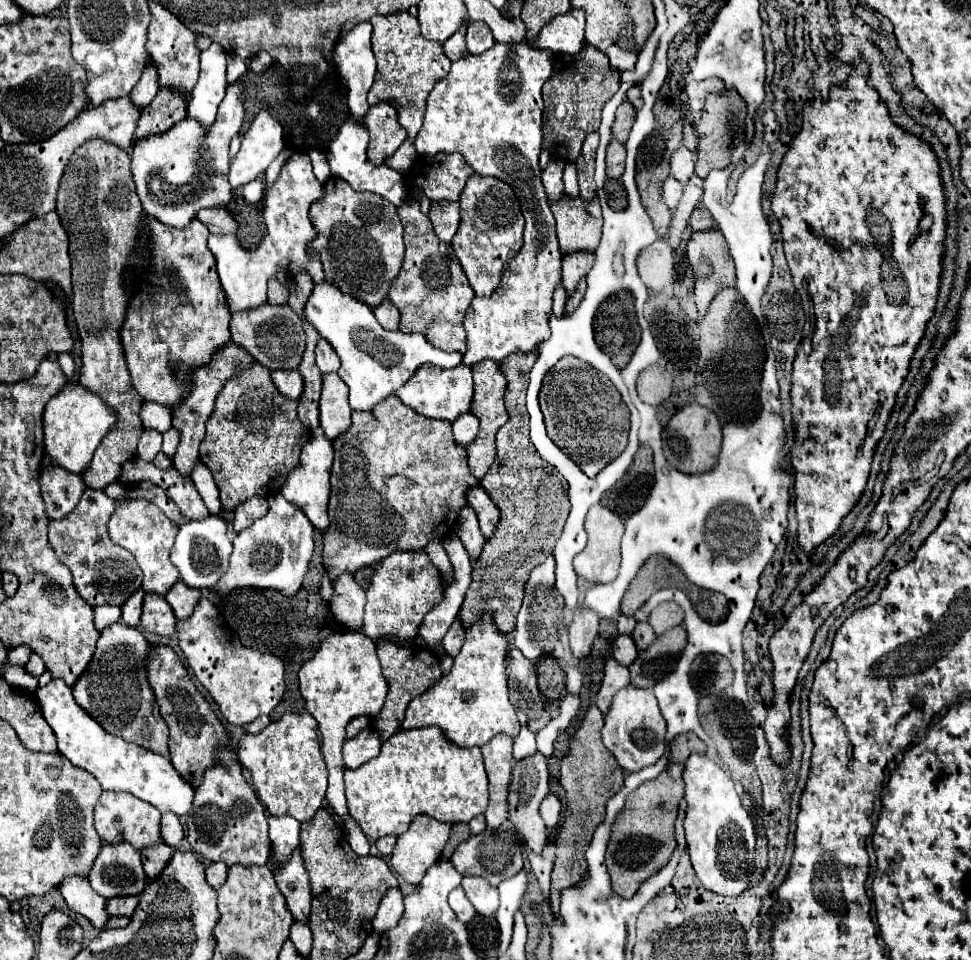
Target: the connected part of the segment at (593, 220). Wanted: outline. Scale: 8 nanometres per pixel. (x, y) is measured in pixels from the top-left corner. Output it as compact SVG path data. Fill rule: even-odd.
M561 195L561 199L553 201L549 207L555 215L561 255L597 249L603 227L601 205L597 195L591 201Z

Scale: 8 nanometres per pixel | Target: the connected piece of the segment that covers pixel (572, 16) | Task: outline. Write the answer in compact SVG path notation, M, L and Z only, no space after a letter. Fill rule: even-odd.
M569 9L563 15L557 15L549 21L537 39L529 41L535 49L547 49L551 53L577 55L585 39L585 11Z

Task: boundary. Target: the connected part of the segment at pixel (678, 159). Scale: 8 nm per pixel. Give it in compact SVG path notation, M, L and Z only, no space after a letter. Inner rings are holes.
M681 145L681 147L671 155L671 161L669 161L671 175L673 175L677 181L687 183L689 177L693 175L695 159L697 159L697 153L695 153L695 151L689 151L685 145Z

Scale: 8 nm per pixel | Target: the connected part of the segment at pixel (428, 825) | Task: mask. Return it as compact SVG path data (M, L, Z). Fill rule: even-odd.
M417 815L411 825L409 825L409 831L405 831L405 835L399 835L397 837L397 845L391 853L391 867L393 871L407 883L413 883L413 885L419 885L423 875L427 873L427 869L431 865L437 863L437 859L441 857L441 849L445 847L447 839L449 839L449 831L451 831L451 825L449 823L441 823L429 815Z

